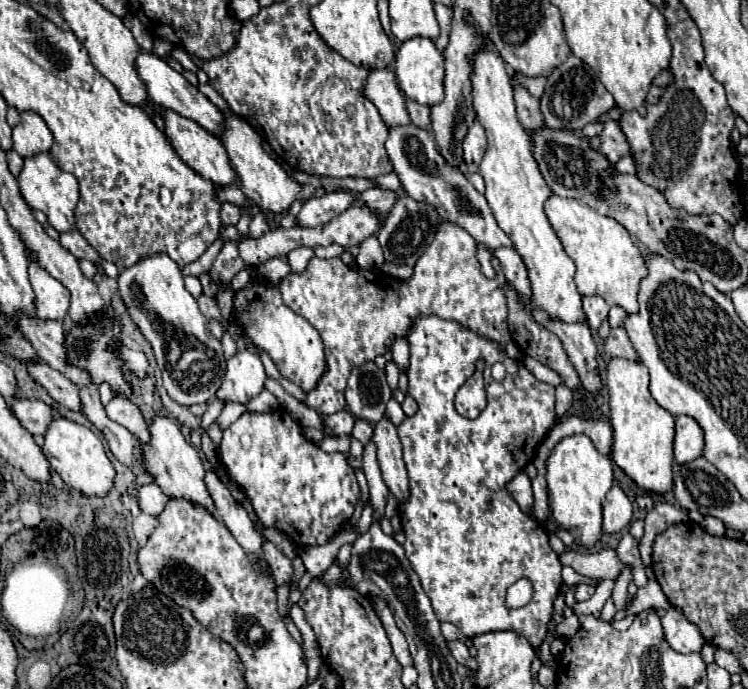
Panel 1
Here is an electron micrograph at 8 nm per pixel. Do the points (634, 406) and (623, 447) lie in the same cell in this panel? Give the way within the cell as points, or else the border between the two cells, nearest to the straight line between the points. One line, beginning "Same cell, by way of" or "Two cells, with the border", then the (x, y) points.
Same cell, by way of (631, 427)

